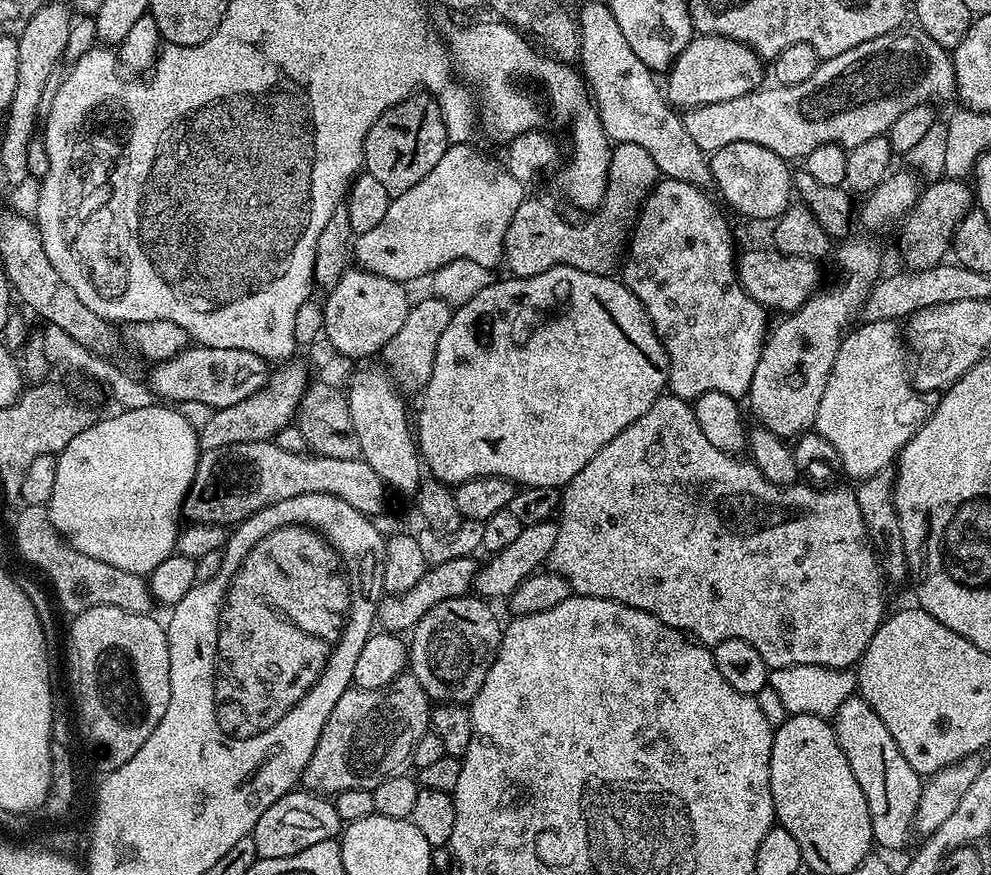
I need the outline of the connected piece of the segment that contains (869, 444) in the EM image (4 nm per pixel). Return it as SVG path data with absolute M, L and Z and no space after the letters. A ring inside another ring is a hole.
M879 320L861 323L859 327L853 327L840 341L838 358L834 358L822 402L818 402L814 425L814 432L837 452L839 467L844 467L845 474L853 476L856 482L885 471L899 457L901 449L906 446L906 442L910 442L912 435L926 419L925 397L910 383L910 364L904 361L906 340L901 325L894 320Z

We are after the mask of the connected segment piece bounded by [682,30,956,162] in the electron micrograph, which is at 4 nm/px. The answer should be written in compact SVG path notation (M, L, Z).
M897 30L889 36L879 36L870 42L862 42L862 46L854 46L854 50L846 50L846 54L821 60L814 75L806 78L806 82L798 82L798 86L761 86L750 94L742 94L742 98L689 108L682 116L686 134L694 138L694 143L705 154L722 150L722 146L730 146L730 142L754 142L758 146L766 146L766 150L774 150L774 154L789 162L808 156L814 146L840 144L849 150L854 146L862 146L862 142L869 138L885 135L888 127L906 110L956 96L952 52L938 46L938 42L929 36L916 37L904 31Z

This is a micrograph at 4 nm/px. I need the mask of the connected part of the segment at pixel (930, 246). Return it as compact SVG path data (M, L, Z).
M940 178L929 184L932 185L921 191L920 199L908 211L899 229L901 230L900 256L904 259L903 267L913 272L921 272L936 264L945 263L952 246L952 233L956 231L964 215L973 211L974 208L973 189L969 185L967 188L964 180Z

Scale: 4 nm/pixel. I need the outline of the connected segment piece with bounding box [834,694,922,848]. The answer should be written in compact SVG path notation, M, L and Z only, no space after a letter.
M857 694L846 698L834 717L834 727L838 746L842 746L842 754L846 754L846 762L850 762L850 770L854 770L854 778L858 778L858 786L862 786L862 794L866 794L866 806L872 819L872 839L884 848L900 848L911 836L914 836L916 811L920 801L922 777L915 772L902 758L902 750L898 750L898 742L894 742L894 734L886 730L886 722L874 714L872 707L864 697Z

